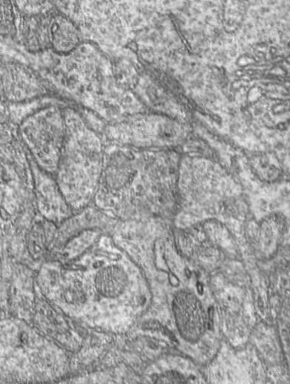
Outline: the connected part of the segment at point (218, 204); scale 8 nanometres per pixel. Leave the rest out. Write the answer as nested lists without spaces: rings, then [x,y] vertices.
[[[181,155],[178,180],[178,209],[171,223],[171,228],[188,231],[195,225],[214,220],[222,224],[231,233],[247,275],[249,287],[253,291],[254,306],[258,318],[267,324],[274,325],[270,316],[270,287],[267,276],[258,268],[253,248],[245,237],[245,225],[250,217],[248,205],[241,185],[219,164],[216,159],[202,156]]]

